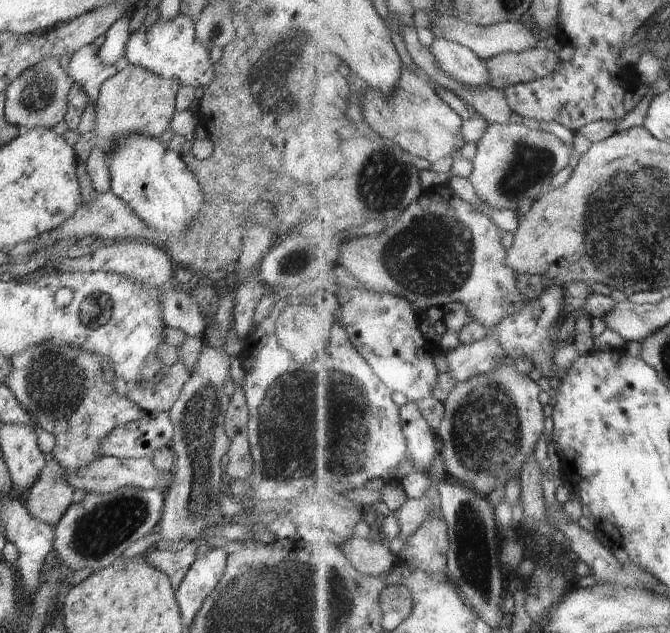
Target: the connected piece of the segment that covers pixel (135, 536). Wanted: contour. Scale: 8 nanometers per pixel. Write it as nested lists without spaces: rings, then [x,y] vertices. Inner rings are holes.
[[[123,486],[102,494],[75,489],[71,505],[55,526],[54,551],[72,572],[88,568],[95,573],[109,567],[126,548],[152,531],[160,520],[164,503],[165,495],[157,488]]]

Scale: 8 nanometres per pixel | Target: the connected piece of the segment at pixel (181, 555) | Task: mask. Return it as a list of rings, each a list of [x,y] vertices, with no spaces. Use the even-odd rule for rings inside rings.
[[[192,544],[186,545],[180,551],[149,549],[144,556],[150,565],[168,576],[175,591],[187,570],[198,557]]]

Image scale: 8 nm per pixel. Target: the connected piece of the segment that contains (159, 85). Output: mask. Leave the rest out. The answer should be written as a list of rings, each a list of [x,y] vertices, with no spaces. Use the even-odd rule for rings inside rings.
[[[130,63],[114,76],[107,78],[100,85],[95,106],[96,147],[102,149],[107,156],[115,140],[122,135],[142,133],[159,137],[170,127],[180,84],[178,79],[162,78],[144,67]]]

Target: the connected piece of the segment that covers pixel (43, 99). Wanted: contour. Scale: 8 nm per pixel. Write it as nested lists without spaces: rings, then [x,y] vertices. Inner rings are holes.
[[[54,57],[39,60],[29,69],[23,70],[5,88],[5,119],[21,129],[44,127],[53,129],[58,122],[62,122],[67,111],[67,96],[71,89],[66,71]]]

